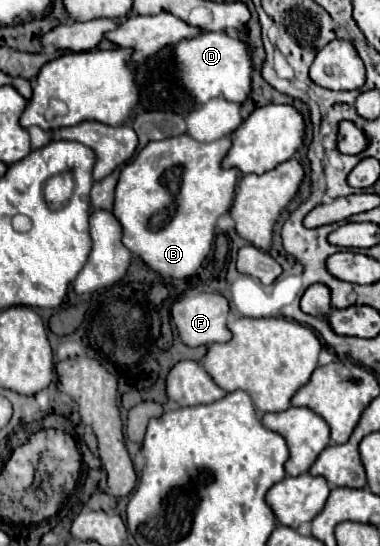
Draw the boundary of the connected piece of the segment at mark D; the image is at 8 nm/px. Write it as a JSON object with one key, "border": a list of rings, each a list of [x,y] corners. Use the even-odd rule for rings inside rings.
{"border":[[[202,32],[196,38],[182,40],[174,48],[180,82],[196,102],[204,104],[212,98],[224,96],[230,102],[242,104],[250,96],[252,86],[252,48],[240,38],[230,38],[226,32]]]}

